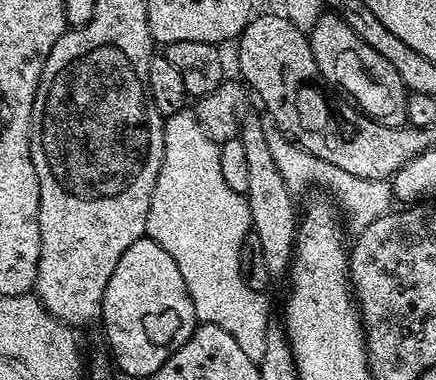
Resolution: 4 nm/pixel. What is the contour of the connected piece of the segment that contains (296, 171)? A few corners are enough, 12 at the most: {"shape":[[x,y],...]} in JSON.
{"shape":[[269,129],[282,180],[321,182],[349,231],[393,209],[391,181],[350,176]]}

